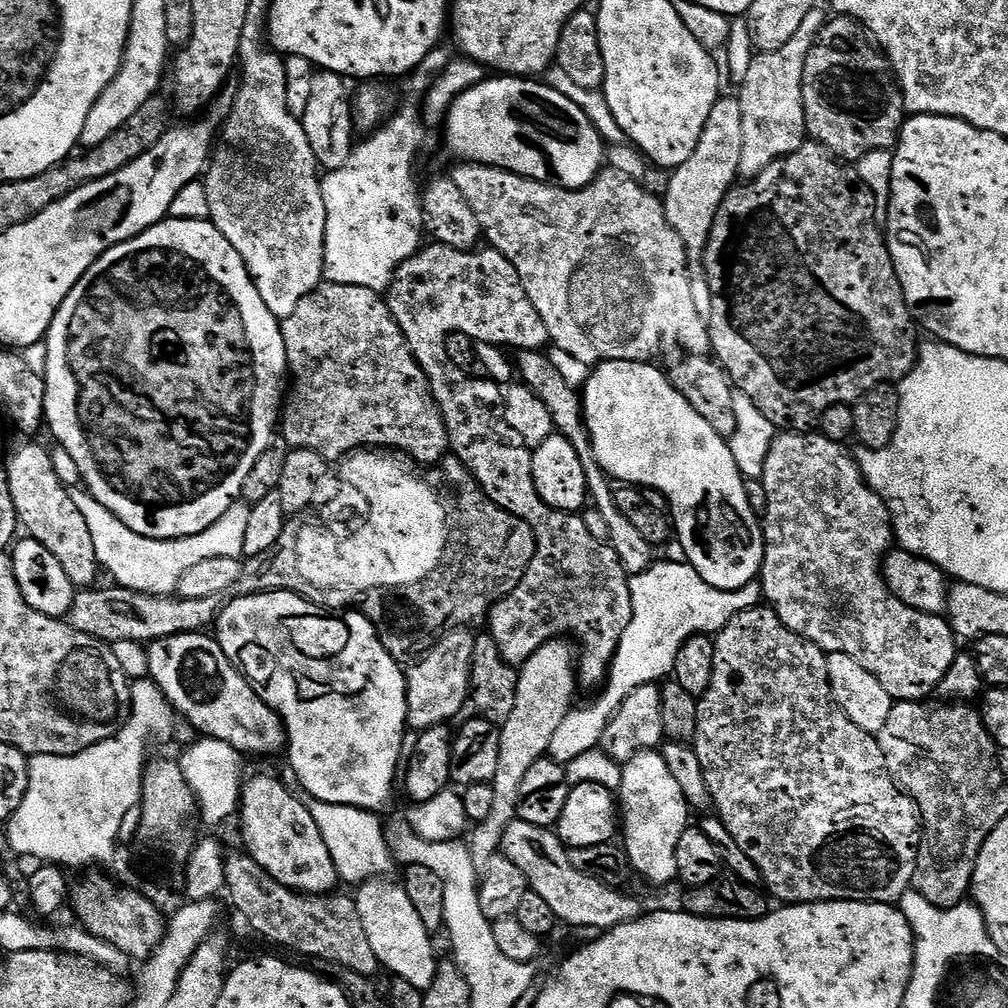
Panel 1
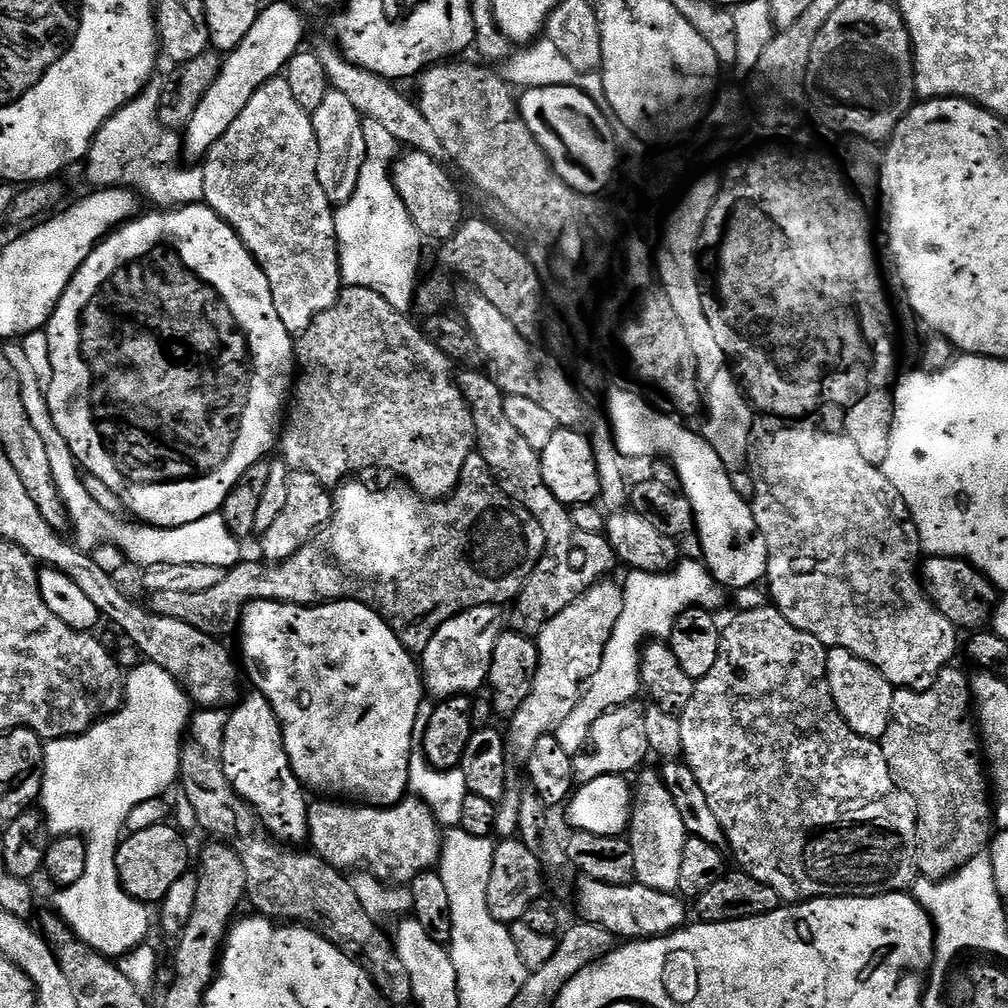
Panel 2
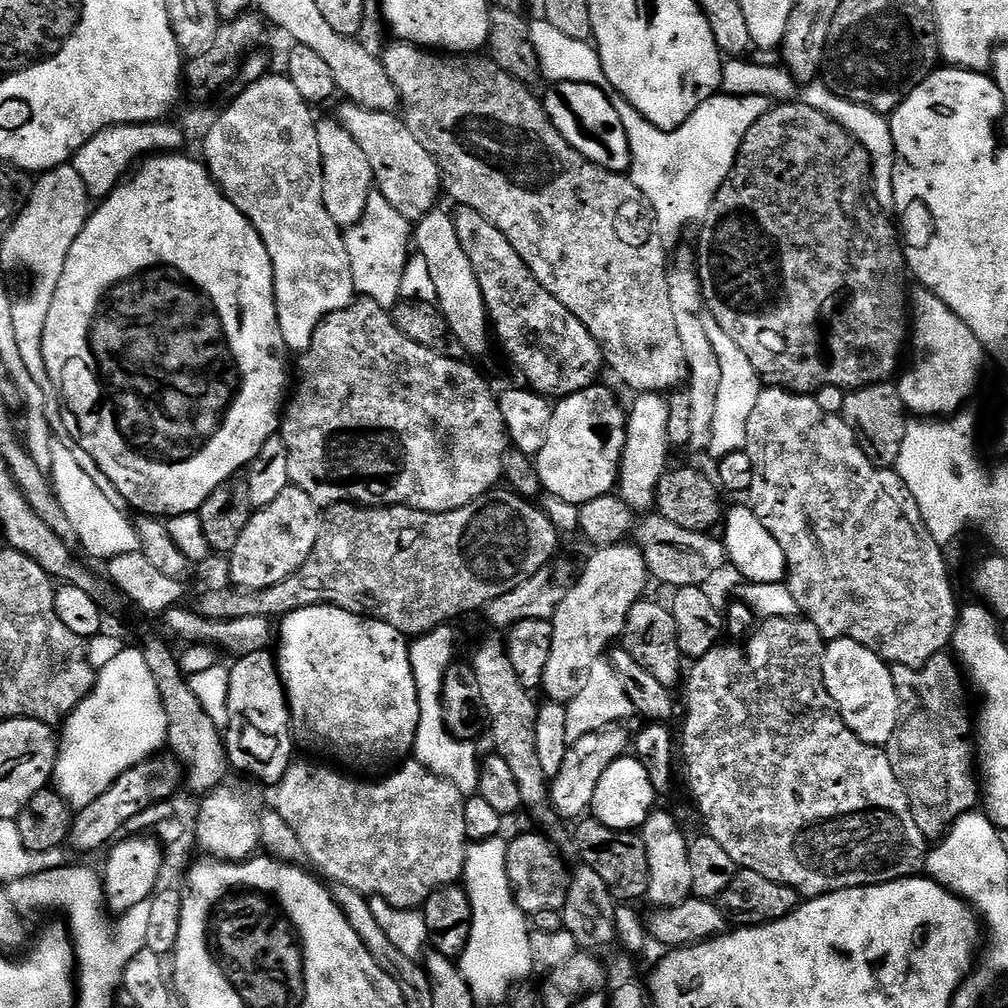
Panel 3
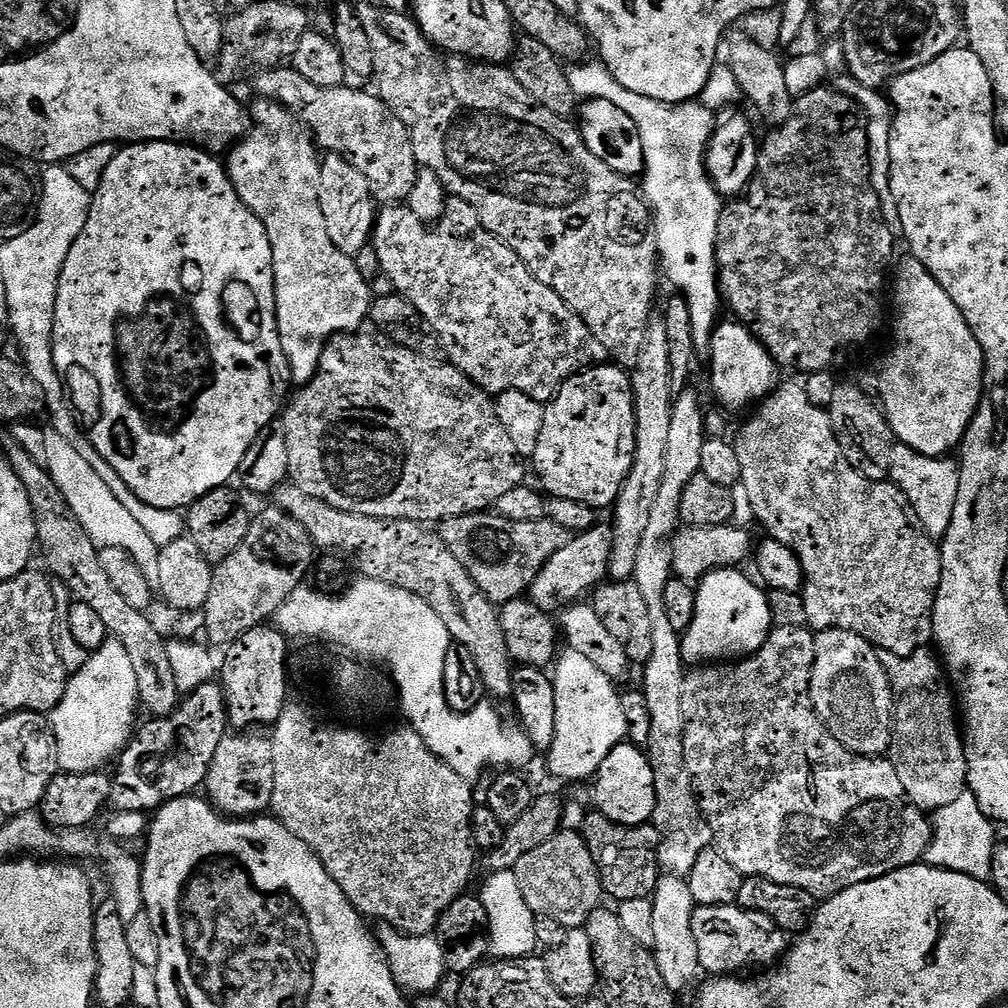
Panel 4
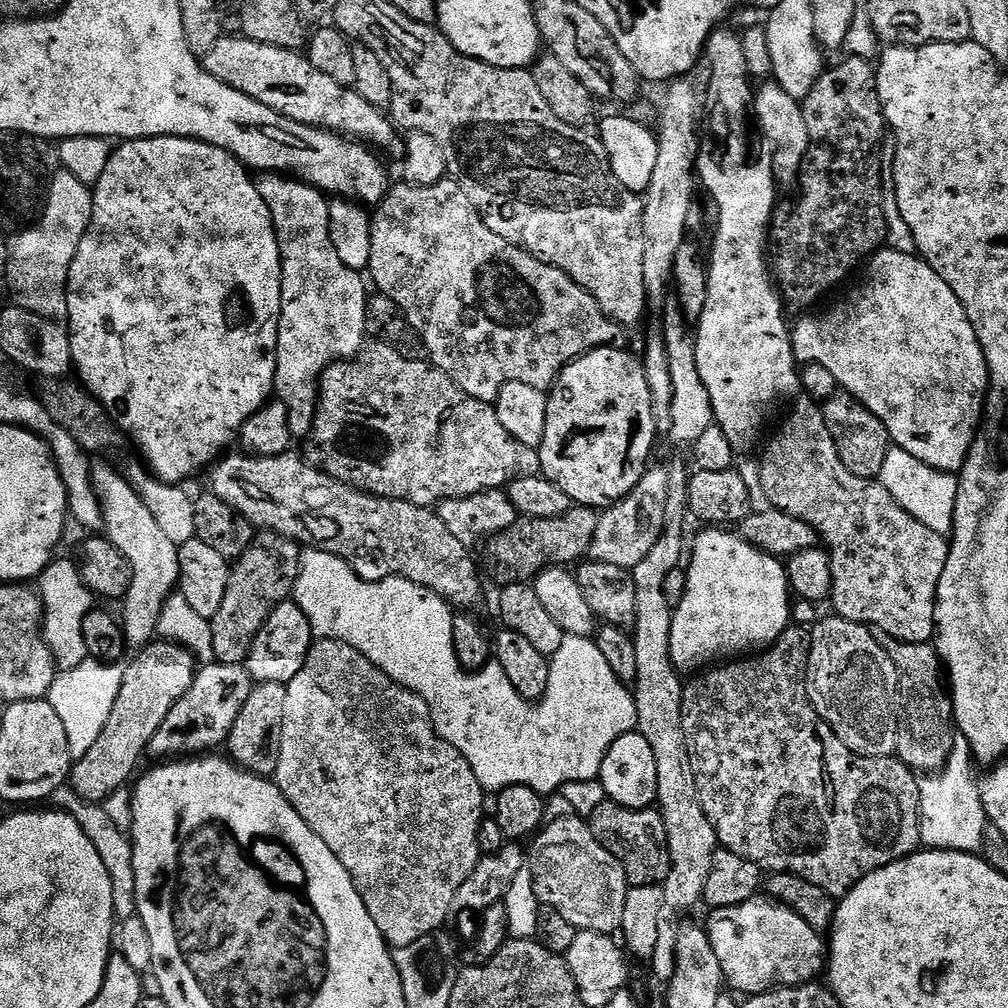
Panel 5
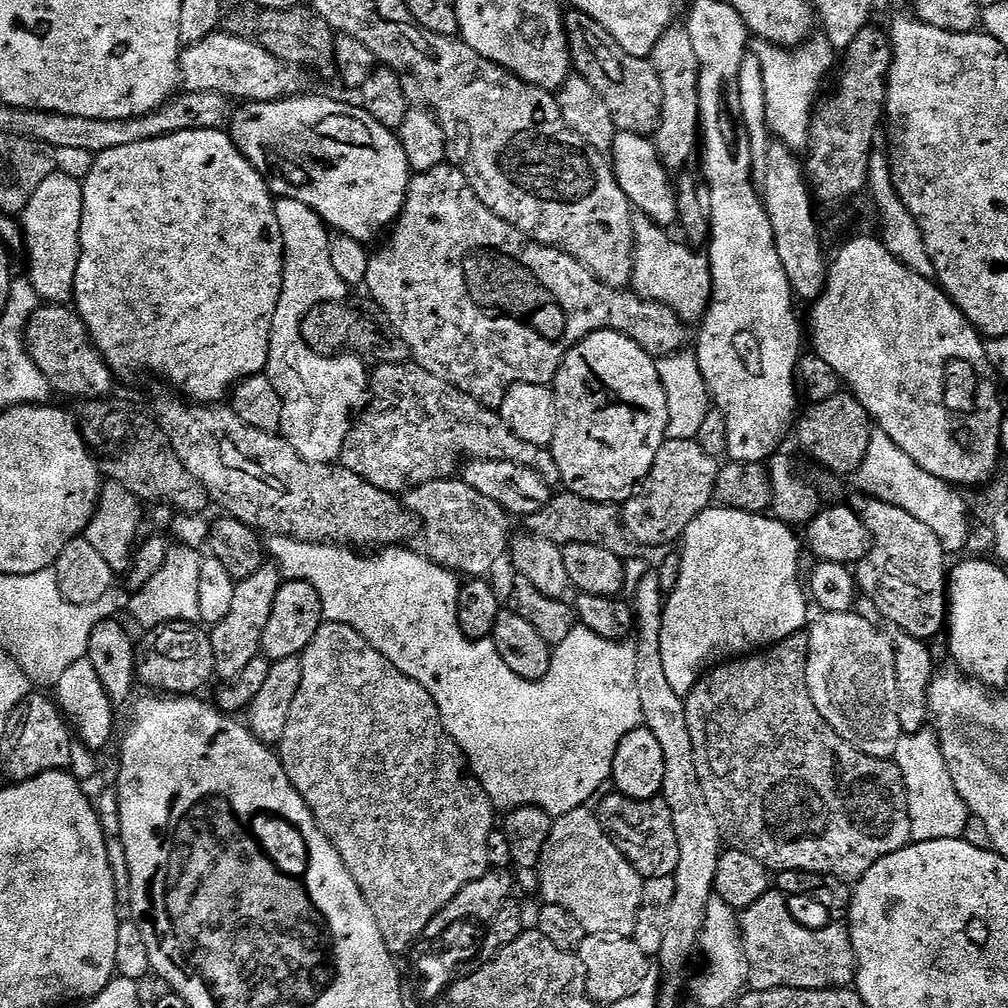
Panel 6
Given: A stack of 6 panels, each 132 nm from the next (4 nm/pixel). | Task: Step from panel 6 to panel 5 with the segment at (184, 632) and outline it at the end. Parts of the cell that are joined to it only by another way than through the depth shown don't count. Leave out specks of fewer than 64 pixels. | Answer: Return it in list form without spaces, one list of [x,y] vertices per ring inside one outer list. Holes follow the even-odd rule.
[[[162,639],[147,644],[133,656],[136,657],[132,661],[129,659],[124,668],[122,690],[118,690],[118,698],[114,698],[114,710],[110,710],[110,718],[106,721],[102,734],[98,734],[98,742],[94,742],[94,746],[90,746],[90,750],[86,750],[86,754],[72,765],[70,785],[81,798],[91,803],[103,805],[115,791],[129,783],[128,779],[131,781],[137,775],[136,767],[139,766],[140,759],[145,759],[150,738],[158,734],[170,710],[177,706],[182,696],[190,690],[198,671],[198,661],[188,649]]]

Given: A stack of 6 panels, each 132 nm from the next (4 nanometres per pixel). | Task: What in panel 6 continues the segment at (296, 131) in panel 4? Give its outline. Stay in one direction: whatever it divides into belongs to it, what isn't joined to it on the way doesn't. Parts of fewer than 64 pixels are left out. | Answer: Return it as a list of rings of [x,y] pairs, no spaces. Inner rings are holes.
[[[280,198],[276,200],[276,213],[284,243],[284,281],[270,330],[270,354],[266,374],[270,382],[274,382],[274,390],[278,390],[278,398],[282,398],[282,426],[279,435],[284,437],[284,441],[298,455],[306,458],[306,462],[335,464],[344,450],[354,417],[369,403],[370,368],[361,357],[351,354],[315,356],[301,338],[300,327],[304,316],[310,314],[310,310],[314,310],[314,306],[319,304],[339,304],[347,301],[350,285],[342,282],[342,278],[338,278],[338,273],[334,270],[334,262],[330,259],[330,229],[317,212],[310,210],[306,202]]]

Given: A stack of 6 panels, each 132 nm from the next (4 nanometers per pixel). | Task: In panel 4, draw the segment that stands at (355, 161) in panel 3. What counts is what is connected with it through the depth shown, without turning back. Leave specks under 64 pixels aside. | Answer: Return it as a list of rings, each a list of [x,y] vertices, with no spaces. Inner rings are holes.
[[[328,154],[321,159],[318,198],[322,202],[322,218],[326,218],[330,242],[334,242],[342,254],[354,258],[369,247],[378,219],[378,204],[372,198],[370,182],[362,178],[362,170],[354,167],[347,156]]]

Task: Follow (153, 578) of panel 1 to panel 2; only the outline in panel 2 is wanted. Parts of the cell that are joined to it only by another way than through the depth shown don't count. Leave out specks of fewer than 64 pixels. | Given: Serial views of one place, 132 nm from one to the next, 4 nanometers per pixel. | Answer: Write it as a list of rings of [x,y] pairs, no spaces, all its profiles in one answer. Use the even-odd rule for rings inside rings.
[[[8,342],[3,345],[2,350],[6,354],[6,358],[10,358],[10,366],[16,370],[16,377],[20,383],[22,398],[26,406],[26,414],[30,418],[30,422],[34,422],[34,430],[38,430],[43,444],[46,445],[46,455],[50,458],[50,474],[54,474],[54,486],[58,486],[58,494],[68,511],[71,531],[73,533],[76,531],[89,544],[89,546],[87,545],[89,549],[98,547],[103,540],[108,543],[102,545],[97,552],[91,553],[95,564],[102,566],[102,570],[106,570],[109,574],[116,574],[116,571],[124,564],[124,556],[130,563],[140,564],[141,569],[158,563],[166,563],[174,566],[201,564],[229,570],[240,563],[242,560],[241,541],[226,526],[220,512],[210,514],[206,518],[198,518],[198,522],[190,522],[186,526],[153,528],[136,522],[127,524],[127,519],[102,510],[102,507],[98,506],[97,502],[94,502],[93,498],[90,498],[90,494],[86,492],[86,486],[78,471],[74,454],[68,443],[62,438],[62,434],[58,434],[58,430],[54,426],[54,418],[48,409],[45,389],[42,387],[41,381],[40,384],[36,381],[37,373],[27,366],[23,343]],[[115,547],[121,548],[124,556]]]

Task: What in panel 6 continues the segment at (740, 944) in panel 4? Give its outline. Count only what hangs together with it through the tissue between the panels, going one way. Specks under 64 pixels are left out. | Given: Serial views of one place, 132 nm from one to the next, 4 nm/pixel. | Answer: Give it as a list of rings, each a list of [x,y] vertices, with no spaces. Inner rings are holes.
[[[769,890],[754,906],[743,909],[739,917],[740,942],[744,946],[746,961],[746,980],[755,991],[774,990],[775,988],[848,988],[856,979],[856,955],[852,949],[851,931],[843,923],[828,922],[825,928],[807,928],[792,917],[788,909],[789,897],[779,890]]]

